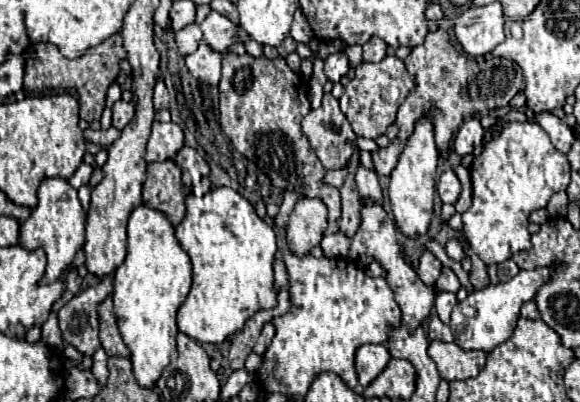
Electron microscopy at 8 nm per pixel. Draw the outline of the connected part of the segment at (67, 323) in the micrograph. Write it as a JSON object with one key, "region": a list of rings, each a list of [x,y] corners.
{"region":[[[104,277],[98,285],[74,295],[60,311],[58,325],[62,339],[76,347],[82,355],[92,357],[100,347],[96,307],[112,293],[112,277]]]}

